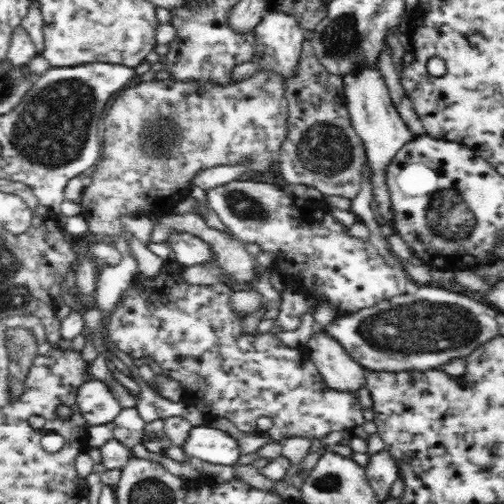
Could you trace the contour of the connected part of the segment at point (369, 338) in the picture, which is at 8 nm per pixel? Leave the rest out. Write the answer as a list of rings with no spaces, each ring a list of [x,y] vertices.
[[[413,285],[409,292],[390,296],[376,305],[362,308],[359,312],[344,314],[334,324],[324,327],[330,337],[338,340],[348,354],[369,371],[388,372],[428,372],[441,369],[450,360],[468,356],[476,348],[483,346],[498,336],[498,310],[492,308],[482,298],[464,296],[460,292],[440,288],[440,286]]]

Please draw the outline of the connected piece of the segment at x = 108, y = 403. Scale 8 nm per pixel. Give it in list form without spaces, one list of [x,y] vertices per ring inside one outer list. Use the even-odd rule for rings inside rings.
[[[96,378],[78,386],[76,405],[89,426],[112,422],[122,410],[110,388]]]

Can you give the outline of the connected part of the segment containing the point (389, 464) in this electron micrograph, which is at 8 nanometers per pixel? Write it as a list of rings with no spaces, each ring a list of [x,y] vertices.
[[[380,450],[370,456],[365,468],[367,479],[372,485],[380,503],[391,498],[392,485],[398,480],[398,465],[386,450]]]

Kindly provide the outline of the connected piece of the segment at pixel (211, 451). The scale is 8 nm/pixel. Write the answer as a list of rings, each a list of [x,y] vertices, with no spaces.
[[[209,424],[192,426],[181,451],[192,458],[226,466],[232,466],[242,456],[235,438]]]

